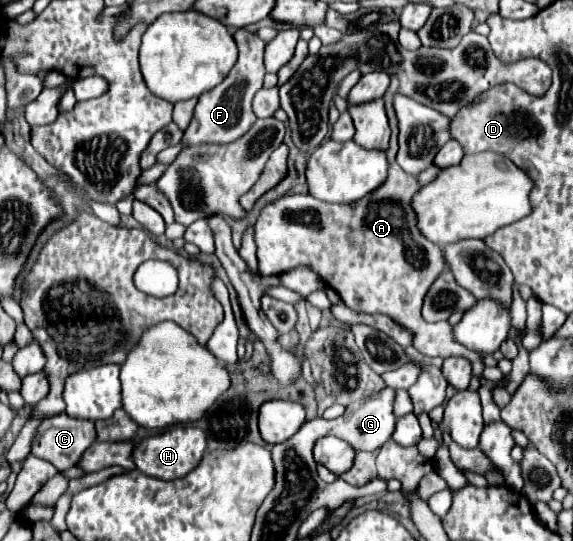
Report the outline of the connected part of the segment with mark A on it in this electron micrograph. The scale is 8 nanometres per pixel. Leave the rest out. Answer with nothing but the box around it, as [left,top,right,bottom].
[254,164,506,424]

